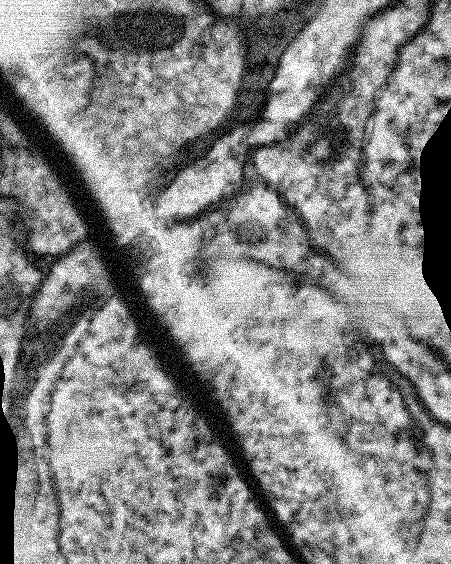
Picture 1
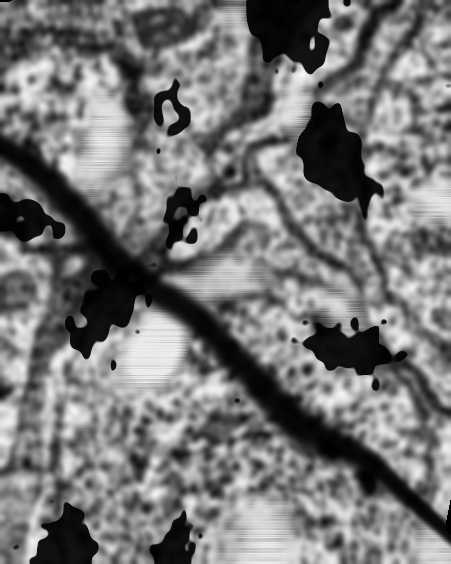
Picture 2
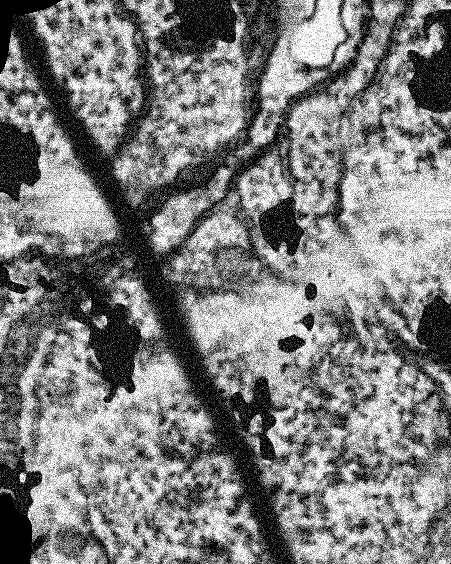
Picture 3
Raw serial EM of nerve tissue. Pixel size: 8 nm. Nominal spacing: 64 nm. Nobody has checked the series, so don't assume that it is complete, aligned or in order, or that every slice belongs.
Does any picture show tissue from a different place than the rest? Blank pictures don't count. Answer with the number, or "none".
none

